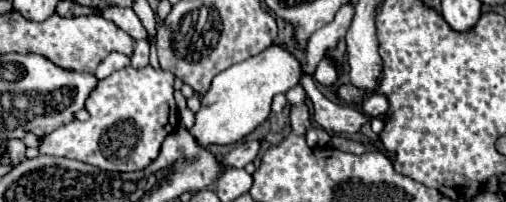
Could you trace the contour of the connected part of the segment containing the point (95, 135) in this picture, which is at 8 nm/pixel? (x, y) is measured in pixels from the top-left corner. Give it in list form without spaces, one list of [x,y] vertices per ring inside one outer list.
[[[125,66],[117,72],[113,72],[109,78],[101,80],[91,90],[91,94],[85,102],[85,110],[91,114],[91,118],[87,122],[73,120],[65,126],[53,130],[53,134],[47,134],[41,140],[39,152],[49,154],[49,156],[65,156],[65,158],[81,160],[81,162],[87,162],[91,166],[97,166],[97,168],[109,170],[109,172],[137,172],[137,170],[143,170],[145,166],[149,166],[157,158],[157,154],[161,150],[161,142],[179,124],[177,104],[175,104],[175,98],[173,98],[173,82],[175,82],[175,76],[171,72],[153,70],[151,66],[145,66],[143,70],[135,70],[131,66]]]

